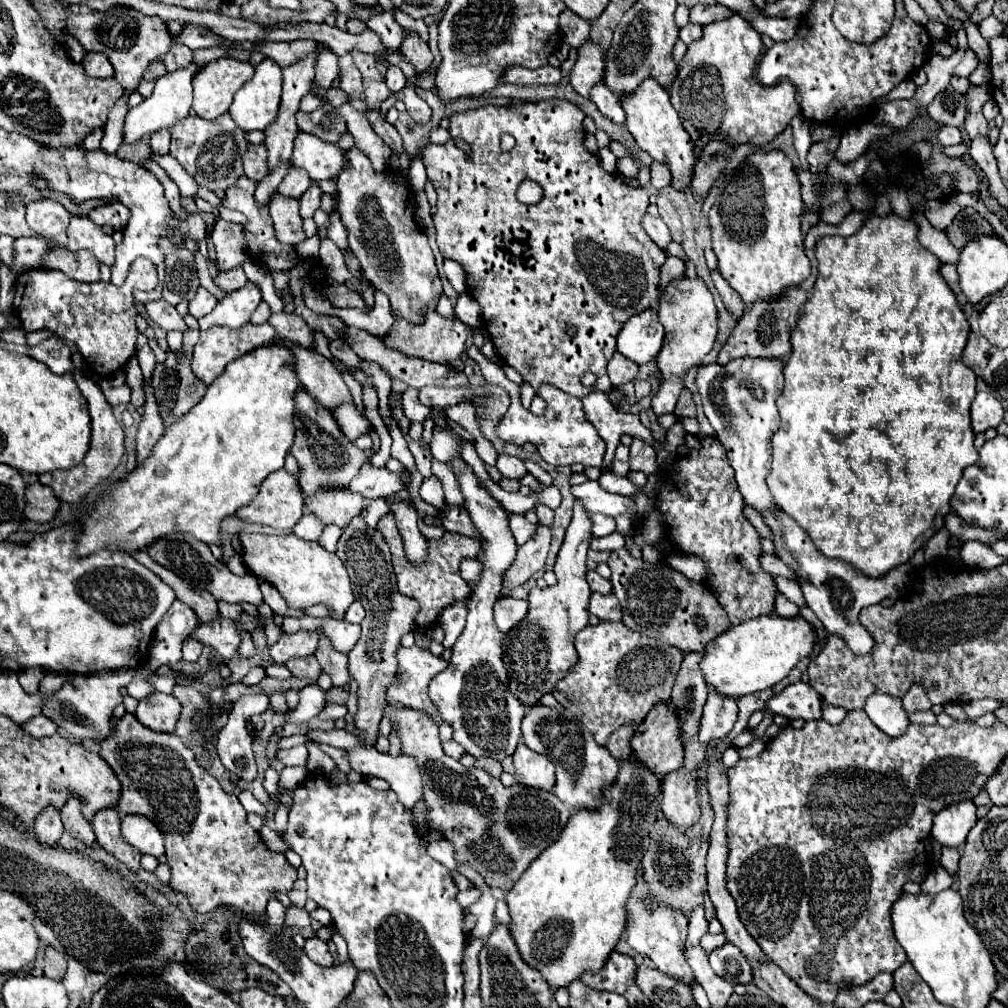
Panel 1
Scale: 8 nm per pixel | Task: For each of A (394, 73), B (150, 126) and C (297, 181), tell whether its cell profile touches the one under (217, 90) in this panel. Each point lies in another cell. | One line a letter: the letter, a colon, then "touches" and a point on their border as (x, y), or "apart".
A: apart
B: touches (191, 87)
C: apart

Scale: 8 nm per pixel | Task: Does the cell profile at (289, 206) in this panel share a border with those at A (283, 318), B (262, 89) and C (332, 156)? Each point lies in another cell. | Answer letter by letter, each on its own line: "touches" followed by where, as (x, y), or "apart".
A: apart
B: apart
C: apart

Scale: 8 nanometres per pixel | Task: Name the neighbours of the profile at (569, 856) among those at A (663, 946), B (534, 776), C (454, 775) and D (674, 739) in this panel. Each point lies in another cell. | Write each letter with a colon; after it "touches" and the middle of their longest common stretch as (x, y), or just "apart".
A: touches (627, 901)
B: apart
C: touches (542, 852)
D: touches (647, 766)

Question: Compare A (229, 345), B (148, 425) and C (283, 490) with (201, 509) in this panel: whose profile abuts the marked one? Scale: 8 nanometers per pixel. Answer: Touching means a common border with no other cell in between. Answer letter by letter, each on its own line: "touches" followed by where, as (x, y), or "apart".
A: touches (236, 358)
B: touches (152, 449)
C: touches (259, 489)

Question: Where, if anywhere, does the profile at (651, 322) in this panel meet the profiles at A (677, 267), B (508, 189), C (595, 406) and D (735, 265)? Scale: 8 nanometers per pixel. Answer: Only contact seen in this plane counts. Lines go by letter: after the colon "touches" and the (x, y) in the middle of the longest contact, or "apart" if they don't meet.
A: apart
B: touches (626, 321)
C: apart
D: apart

